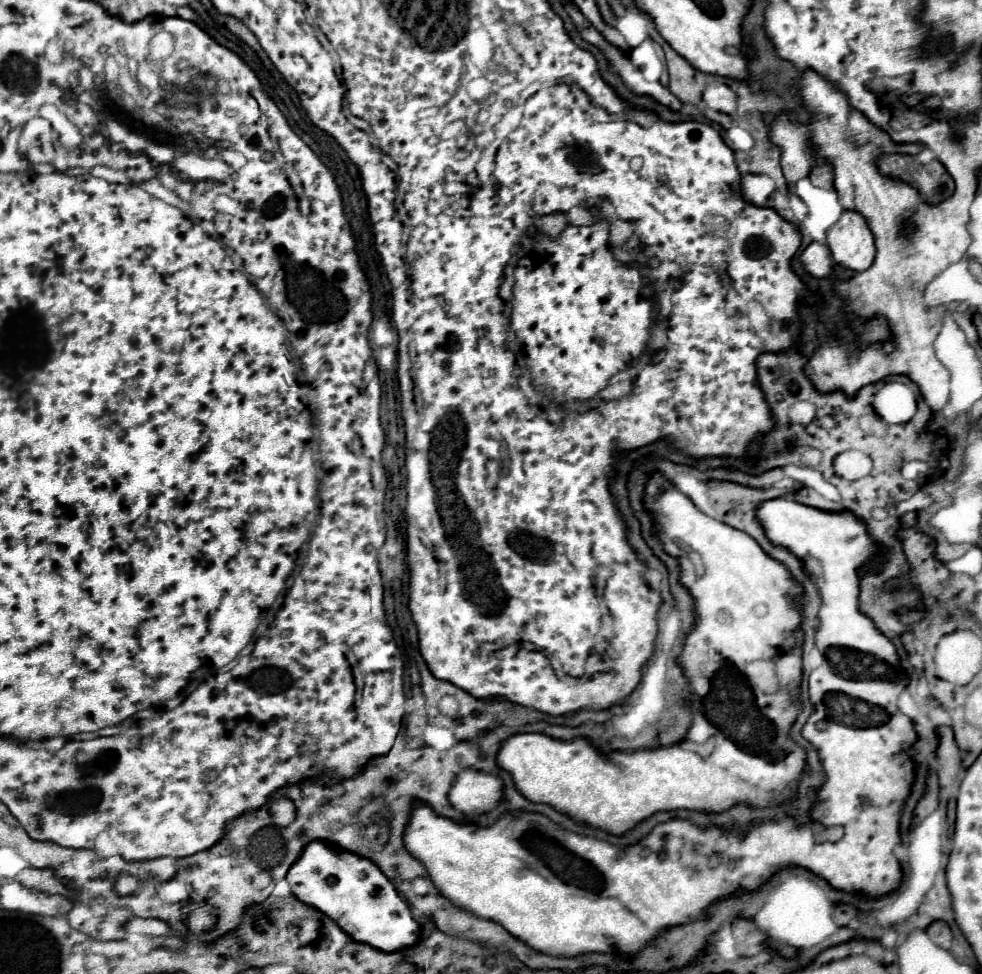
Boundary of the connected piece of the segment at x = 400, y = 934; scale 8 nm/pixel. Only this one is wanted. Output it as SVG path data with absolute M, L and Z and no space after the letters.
M312 842L300 862L288 870L286 880L294 896L332 918L352 940L382 952L400 952L420 942L420 924L392 882L368 858L356 856L326 842Z

